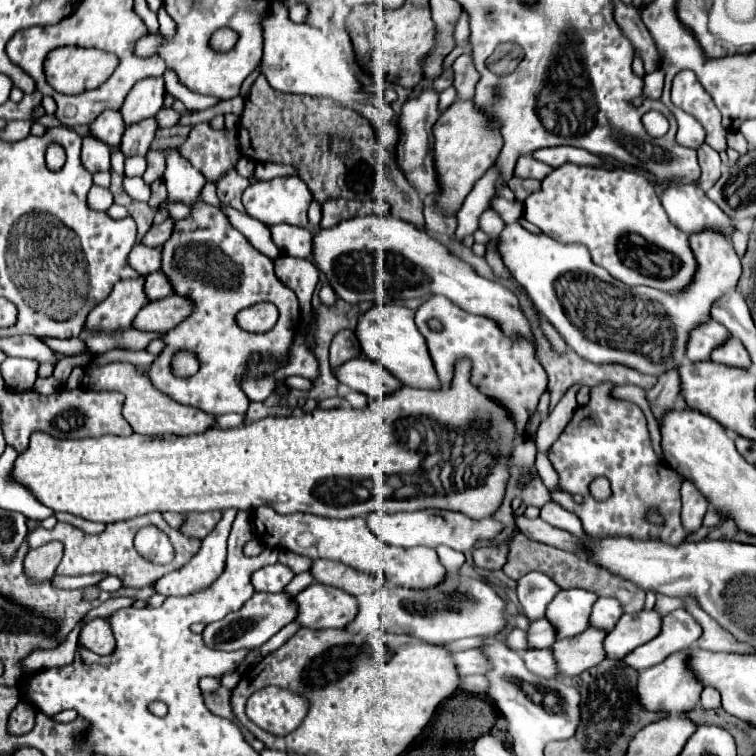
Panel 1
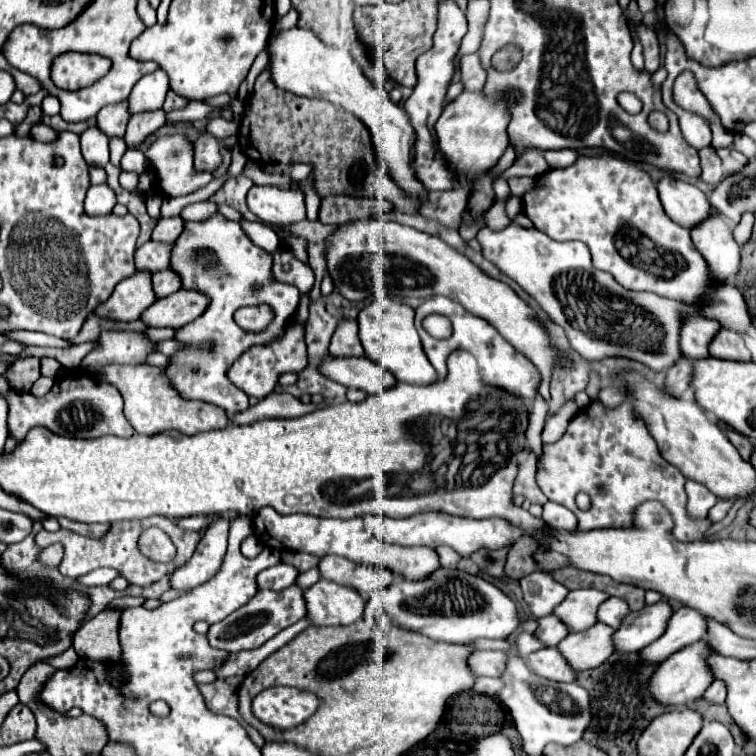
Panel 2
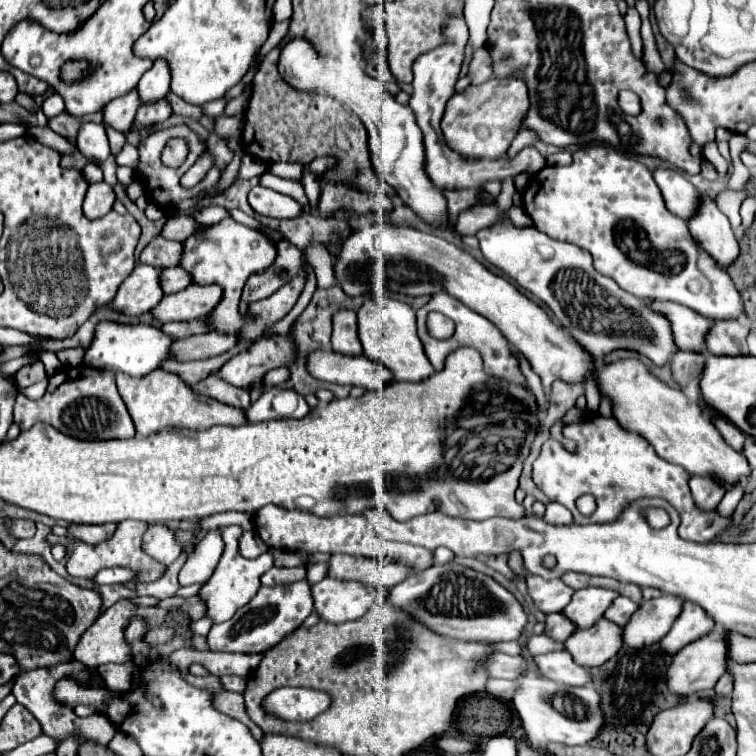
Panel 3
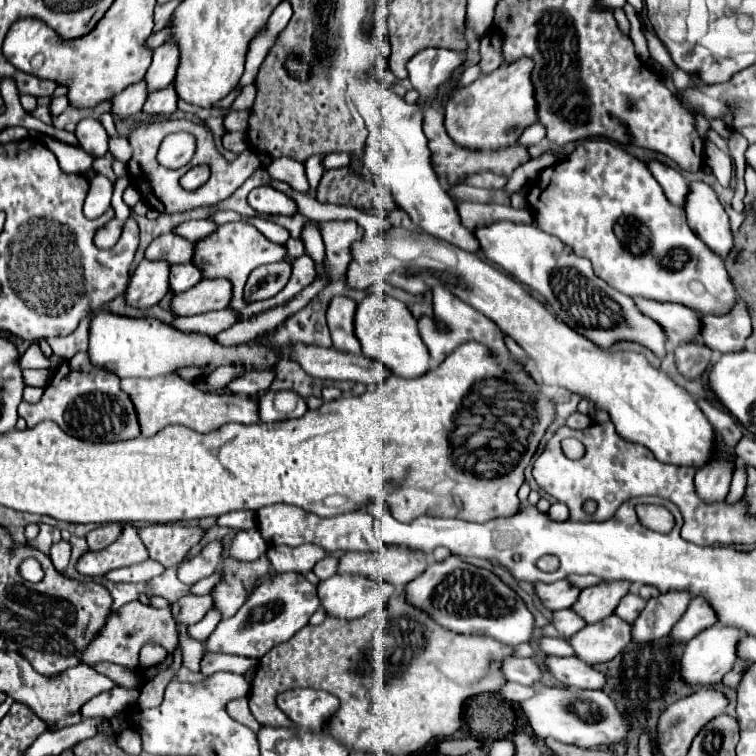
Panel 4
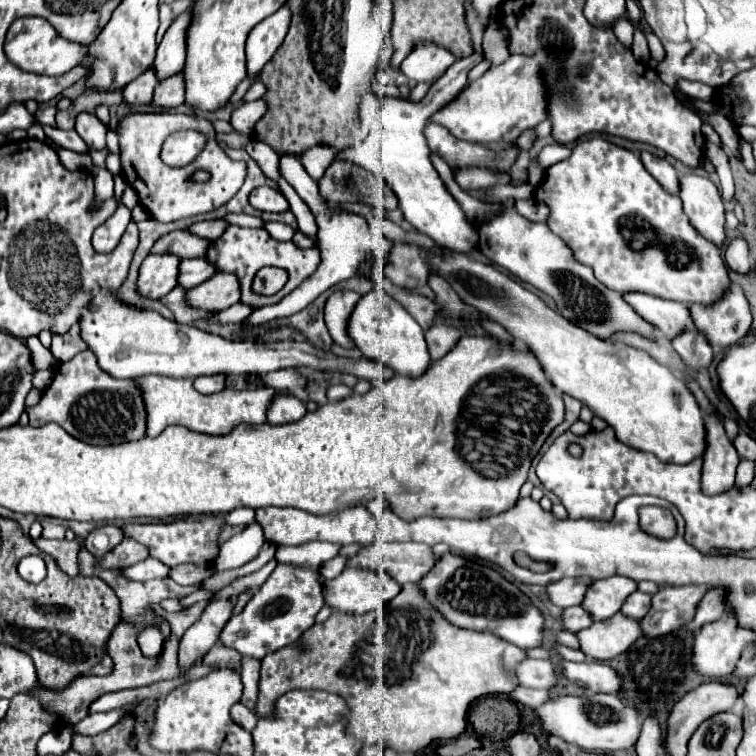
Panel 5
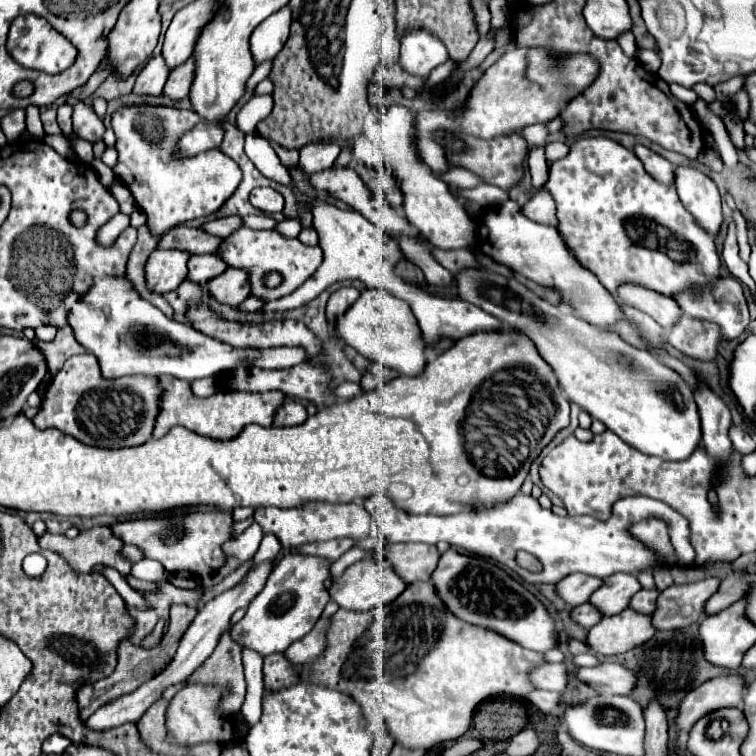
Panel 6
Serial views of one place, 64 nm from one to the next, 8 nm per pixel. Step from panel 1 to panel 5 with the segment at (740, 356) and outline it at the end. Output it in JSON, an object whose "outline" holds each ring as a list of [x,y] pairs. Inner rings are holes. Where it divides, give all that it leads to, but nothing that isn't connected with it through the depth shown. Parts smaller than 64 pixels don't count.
{"outline":[[[730,286],[722,300],[712,306],[690,306],[692,320],[700,332],[706,332],[706,340],[714,348],[728,350],[734,344],[740,344],[748,334],[752,316],[748,310],[748,300],[740,288]]]}

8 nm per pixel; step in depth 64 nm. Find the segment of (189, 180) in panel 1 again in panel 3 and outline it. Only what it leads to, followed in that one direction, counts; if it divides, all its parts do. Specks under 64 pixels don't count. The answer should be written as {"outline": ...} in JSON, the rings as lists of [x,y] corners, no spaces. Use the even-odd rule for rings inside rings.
{"outline":[[[174,126],[174,128],[160,130],[160,132],[154,132],[152,136],[148,136],[148,138],[140,144],[140,148],[138,148],[138,152],[140,152],[140,164],[138,164],[138,168],[136,168],[136,176],[144,182],[146,190],[150,192],[150,194],[146,194],[148,200],[154,202],[154,204],[160,206],[160,208],[168,208],[168,206],[172,206],[174,202],[178,202],[178,200],[182,200],[182,198],[192,198],[192,196],[200,194],[202,190],[212,188],[212,186],[218,182],[218,178],[220,178],[220,170],[218,170],[216,166],[210,168],[210,170],[208,170],[208,178],[204,178],[204,180],[202,180],[200,184],[196,184],[194,188],[184,188],[184,186],[180,184],[180,178],[182,178],[182,176],[188,172],[188,168],[198,160],[198,156],[202,154],[202,150],[204,150],[204,142],[202,142],[190,128],[186,128],[186,126]],[[172,138],[184,138],[186,144],[188,144],[188,156],[186,156],[186,160],[184,160],[178,168],[170,168],[170,166],[162,164],[162,158],[160,158],[162,148],[166,148],[166,140],[172,140]]]}

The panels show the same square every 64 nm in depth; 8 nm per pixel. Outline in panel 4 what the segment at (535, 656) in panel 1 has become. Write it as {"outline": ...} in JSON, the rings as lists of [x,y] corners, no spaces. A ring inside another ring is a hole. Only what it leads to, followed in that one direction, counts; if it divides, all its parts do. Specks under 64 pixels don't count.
{"outline":[[[546,656],[544,668],[564,686],[574,686],[578,690],[598,690],[604,686],[604,674],[584,664],[576,656]]]}

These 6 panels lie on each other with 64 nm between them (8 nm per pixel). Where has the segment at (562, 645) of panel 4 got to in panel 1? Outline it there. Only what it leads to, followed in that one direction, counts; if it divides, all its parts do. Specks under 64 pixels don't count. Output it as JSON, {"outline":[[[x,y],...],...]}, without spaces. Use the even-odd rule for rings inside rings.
{"outline":[[[512,628],[506,636],[506,644],[512,648],[512,650],[518,650],[520,654],[524,654],[528,650],[528,644],[526,644],[526,632],[520,630],[520,628]]]}

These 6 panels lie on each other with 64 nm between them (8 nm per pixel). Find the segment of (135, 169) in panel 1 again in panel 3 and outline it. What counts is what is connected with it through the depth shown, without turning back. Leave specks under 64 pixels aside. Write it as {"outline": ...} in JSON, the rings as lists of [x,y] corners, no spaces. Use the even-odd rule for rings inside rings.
{"outline":[[[126,144],[122,148],[122,152],[116,156],[116,162],[120,166],[130,166],[130,168],[136,168],[138,166],[138,150],[132,146],[132,144]]]}

